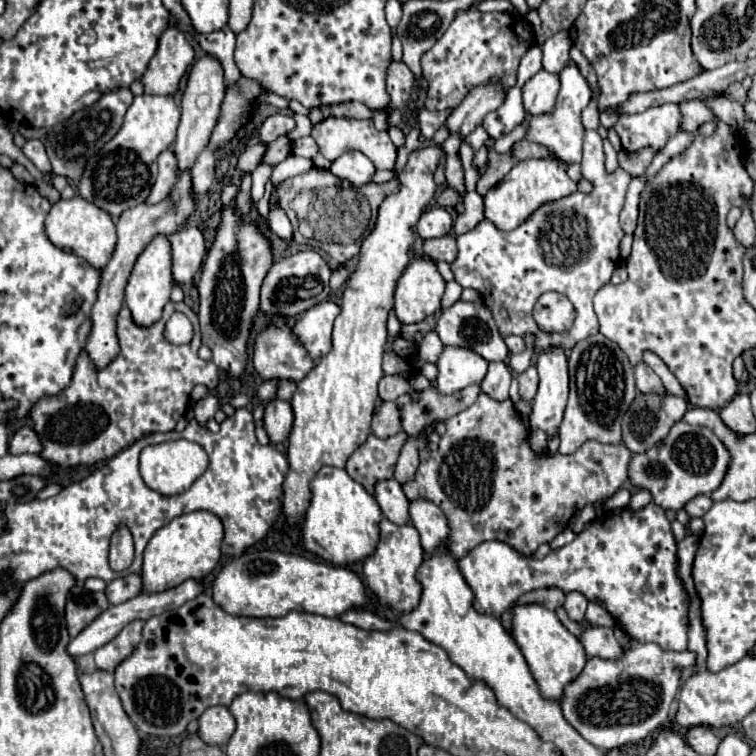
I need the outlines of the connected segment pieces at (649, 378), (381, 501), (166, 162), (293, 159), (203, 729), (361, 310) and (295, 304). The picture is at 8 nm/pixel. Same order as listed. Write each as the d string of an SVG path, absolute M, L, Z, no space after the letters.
M638 363L634 367L634 373L636 373L636 387L638 387L640 393L644 393L644 395L652 395L652 393L666 395L666 389L664 389L662 381L658 379L658 375L648 365Z
M386 479L386 481L378 483L374 497L386 519L390 519L396 525L410 523L410 501L406 499L402 485L398 481Z
M166 149L160 157L158 157L158 179L146 199L148 205L156 205L162 199L166 199L166 195L172 191L174 183L178 181L178 165L176 165L176 157L172 153L172 149Z
M290 155L286 161L278 163L278 165L274 167L274 171L272 171L270 181L272 181L274 191L278 191L278 187L280 187L286 179L296 177L296 175L302 175L302 173L310 171L312 167L314 167L312 159L304 159L304 157L298 157L298 155Z
M226 707L206 709L206 713L202 713L198 723L200 723L200 731L198 731L200 739L206 745L218 745L218 747L224 747L236 729L234 717Z
M438 145L424 147L410 153L404 171L398 175L402 187L396 195L388 195L378 211L374 231L364 239L360 263L348 279L342 297L342 313L334 321L332 351L322 357L314 369L296 383L290 399L294 411L294 425L288 437L290 471L284 481L284 515L294 529L304 521L312 499L310 481L320 467L346 467L348 457L370 435L372 411L378 399L378 381L382 373L382 355L386 345L386 317L394 303L394 285L408 265L408 249L414 243L416 223L436 191L434 171L440 165L442 149Z
M300 249L298 253L288 255L270 267L260 291L260 309L268 315L270 321L296 317L306 309L326 301L330 293L330 275L332 269L316 249Z

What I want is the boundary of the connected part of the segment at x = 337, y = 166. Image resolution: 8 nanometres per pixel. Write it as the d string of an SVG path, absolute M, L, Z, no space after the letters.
M350 151L350 153L344 153L340 155L330 171L340 177L340 179L346 179L350 181L352 185L360 187L360 185L366 185L372 181L376 169L374 169L374 163L364 155L364 153L358 153L358 151Z

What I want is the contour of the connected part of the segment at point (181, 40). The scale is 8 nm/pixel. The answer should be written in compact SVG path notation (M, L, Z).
M174 25L164 31L158 51L152 57L142 85L146 95L174 95L180 89L180 79L194 61L194 49L186 35Z

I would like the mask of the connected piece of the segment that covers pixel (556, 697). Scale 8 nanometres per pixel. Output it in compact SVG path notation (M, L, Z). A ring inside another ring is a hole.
M516 605L512 607L512 611L514 611L512 637L518 643L530 667L530 673L540 689L540 695L544 699L562 703L566 685L570 685L586 667L588 655L584 651L584 645L558 621L556 613L548 611L544 605Z

